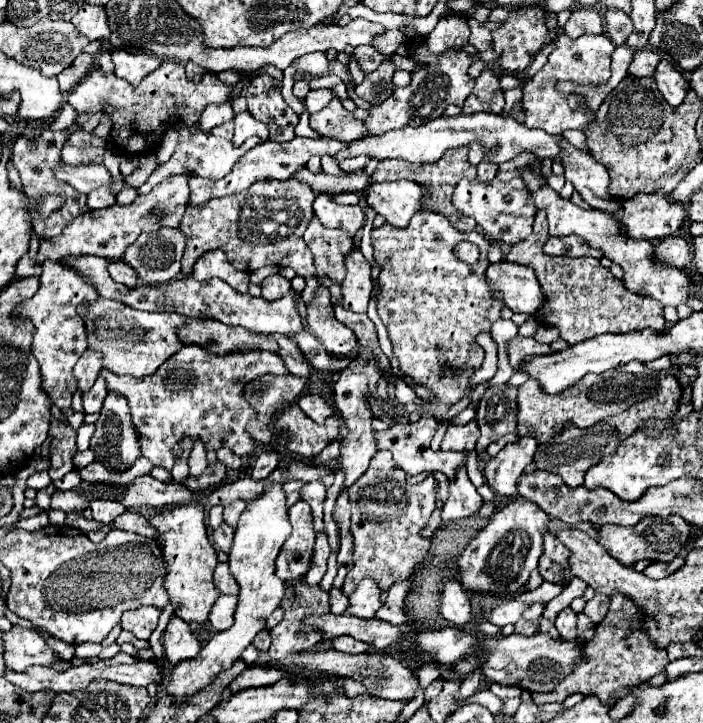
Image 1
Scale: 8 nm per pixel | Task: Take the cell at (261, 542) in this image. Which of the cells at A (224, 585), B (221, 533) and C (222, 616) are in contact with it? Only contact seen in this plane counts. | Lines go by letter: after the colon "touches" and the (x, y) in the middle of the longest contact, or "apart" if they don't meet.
A: touches (234, 577)
B: touches (232, 540)
C: touches (233, 617)

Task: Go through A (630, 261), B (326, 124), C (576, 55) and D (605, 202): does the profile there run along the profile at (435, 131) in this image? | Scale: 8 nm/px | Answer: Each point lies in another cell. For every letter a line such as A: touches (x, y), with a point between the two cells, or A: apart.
A: apart
B: touches (356, 139)
C: touches (541, 129)
D: touches (561, 149)

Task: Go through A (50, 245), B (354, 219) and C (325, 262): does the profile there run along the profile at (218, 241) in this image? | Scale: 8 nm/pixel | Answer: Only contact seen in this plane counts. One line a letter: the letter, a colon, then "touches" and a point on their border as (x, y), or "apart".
A: touches (182, 216)
B: touches (312, 205)
C: touches (308, 246)

